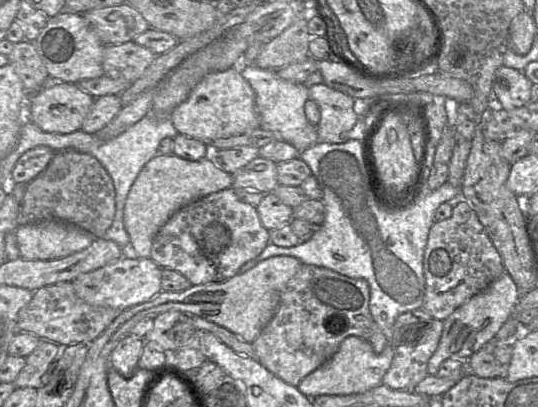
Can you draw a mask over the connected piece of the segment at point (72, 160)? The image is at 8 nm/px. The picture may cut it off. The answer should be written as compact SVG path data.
M62 149L54 153L40 175L25 185L17 222L24 226L60 221L88 231L95 239L103 239L115 210L114 184L102 164L90 154Z

